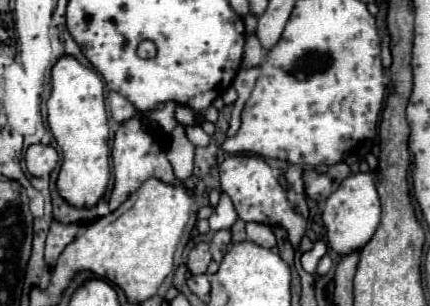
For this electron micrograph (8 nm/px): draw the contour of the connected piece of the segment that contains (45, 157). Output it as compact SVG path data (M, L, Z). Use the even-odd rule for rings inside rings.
M30 145L24 153L28 173L34 177L44 177L48 175L56 165L58 165L58 151L50 145Z

